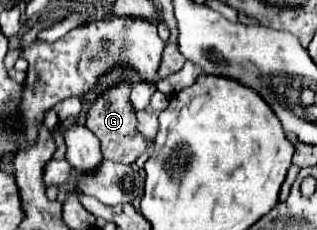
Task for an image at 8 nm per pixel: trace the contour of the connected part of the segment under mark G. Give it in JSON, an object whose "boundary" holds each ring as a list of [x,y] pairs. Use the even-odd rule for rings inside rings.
{"boundary":[[[122,80],[116,86],[108,88],[104,94],[96,98],[96,102],[86,112],[86,126],[98,136],[102,144],[102,154],[106,160],[132,164],[142,152],[148,152],[148,140],[136,130],[136,112],[130,102],[130,80]]]}

